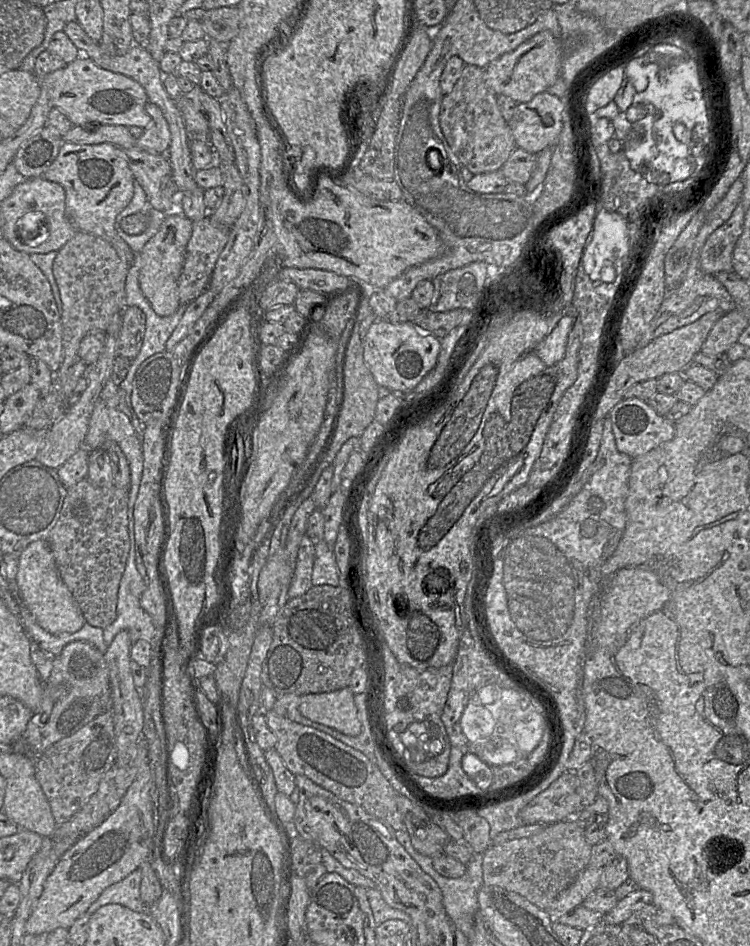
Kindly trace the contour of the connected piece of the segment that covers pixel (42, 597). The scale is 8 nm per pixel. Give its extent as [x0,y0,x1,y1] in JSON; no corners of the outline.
[16,540,86,635]

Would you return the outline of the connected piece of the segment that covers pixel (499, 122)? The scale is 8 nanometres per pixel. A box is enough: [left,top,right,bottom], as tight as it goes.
[439,64,516,175]

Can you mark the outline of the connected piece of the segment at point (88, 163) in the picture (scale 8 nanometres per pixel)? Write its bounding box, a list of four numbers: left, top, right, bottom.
[43,141,139,265]

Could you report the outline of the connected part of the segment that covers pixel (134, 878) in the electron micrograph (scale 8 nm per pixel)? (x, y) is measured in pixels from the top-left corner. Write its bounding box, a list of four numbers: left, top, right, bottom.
[86,868,149,915]

